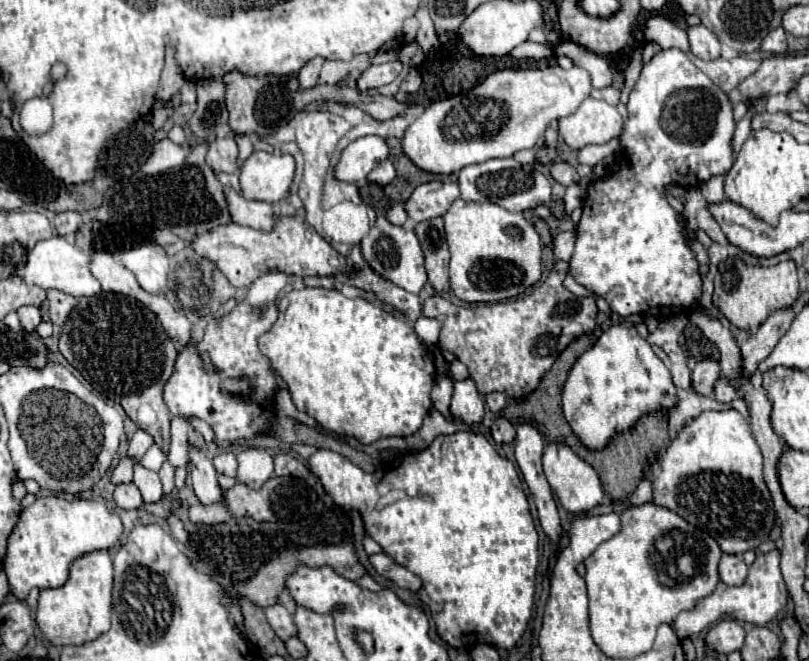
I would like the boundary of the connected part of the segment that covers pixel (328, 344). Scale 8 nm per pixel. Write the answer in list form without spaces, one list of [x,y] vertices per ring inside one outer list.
[[[323,287],[289,291],[279,301],[279,319],[271,331],[259,337],[259,347],[289,385],[297,407],[303,407],[323,429],[355,437],[361,445],[371,445],[381,437],[409,437],[421,427],[429,413],[431,387],[435,383],[433,355],[429,355],[429,349],[419,341],[413,325],[385,313],[367,299],[349,299],[337,289]]]

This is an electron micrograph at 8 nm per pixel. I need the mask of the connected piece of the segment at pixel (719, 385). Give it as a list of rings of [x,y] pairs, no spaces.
[[[721,377],[721,379],[715,383],[715,399],[717,399],[719,403],[731,403],[735,397],[737,397],[735,389],[731,389],[731,387],[727,385],[727,379]]]

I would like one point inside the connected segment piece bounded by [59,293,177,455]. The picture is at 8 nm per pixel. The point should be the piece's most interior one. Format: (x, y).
(129, 367)

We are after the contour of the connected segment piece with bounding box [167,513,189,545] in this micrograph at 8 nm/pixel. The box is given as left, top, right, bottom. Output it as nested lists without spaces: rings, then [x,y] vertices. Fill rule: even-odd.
[[[171,513],[169,517],[167,517],[167,523],[169,523],[169,529],[171,529],[171,533],[177,537],[177,541],[181,541],[183,545],[189,541],[189,533],[187,533],[187,529],[183,527],[183,521],[175,515],[175,513]]]

